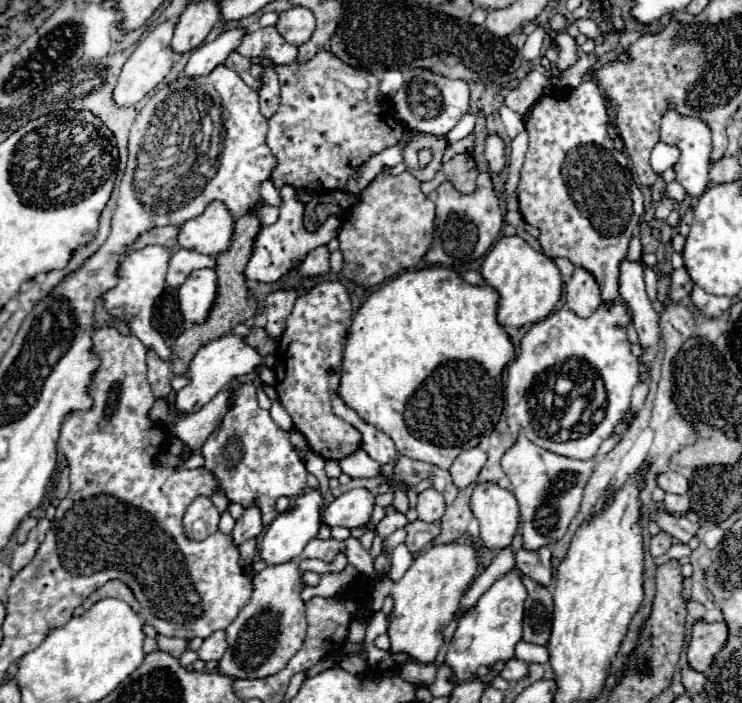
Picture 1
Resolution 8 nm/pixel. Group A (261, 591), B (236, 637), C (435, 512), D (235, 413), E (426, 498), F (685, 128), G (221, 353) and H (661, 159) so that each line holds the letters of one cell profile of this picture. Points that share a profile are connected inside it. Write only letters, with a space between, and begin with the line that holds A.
A B
C E
D
F
G
H

